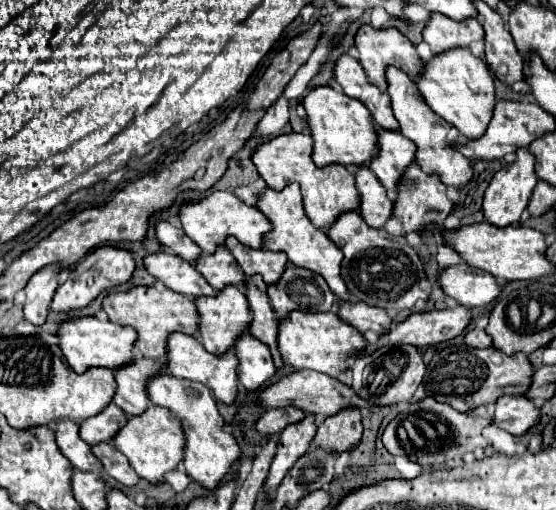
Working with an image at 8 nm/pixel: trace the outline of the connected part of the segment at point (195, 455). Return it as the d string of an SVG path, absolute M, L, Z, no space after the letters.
M163 371L161 375L157 373L147 381L147 397L151 405L167 407L181 421L181 427L185 433L183 463L185 463L187 475L197 483L213 489L229 473L231 463L241 457L241 451L235 437L223 431L225 423L215 407L211 389L207 389L203 383L179 379Z

